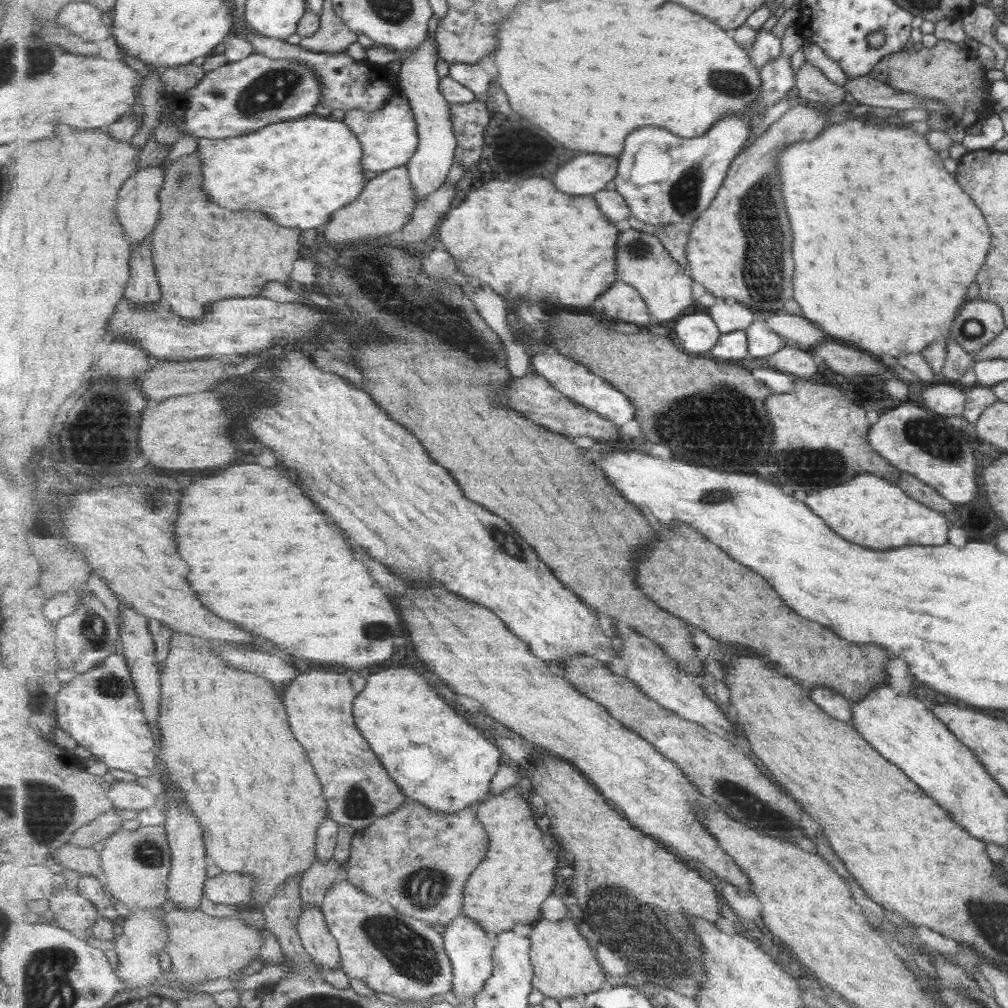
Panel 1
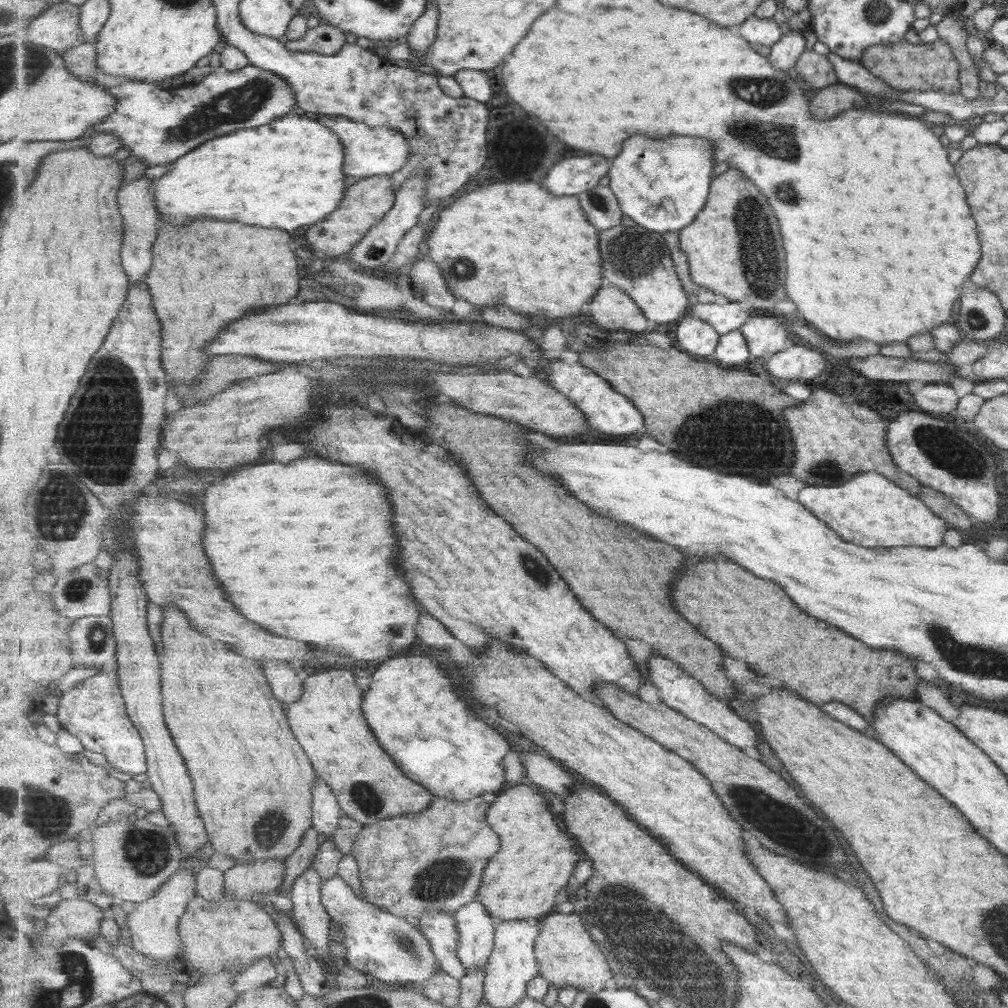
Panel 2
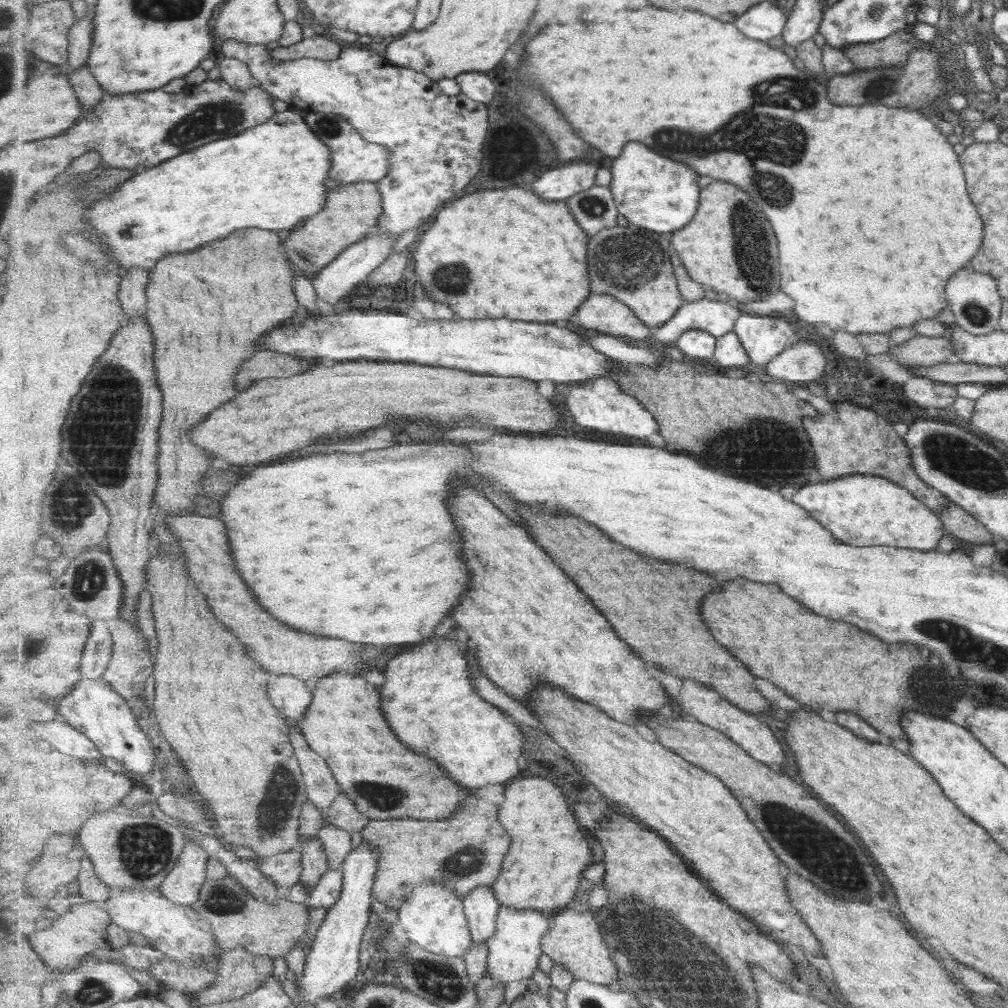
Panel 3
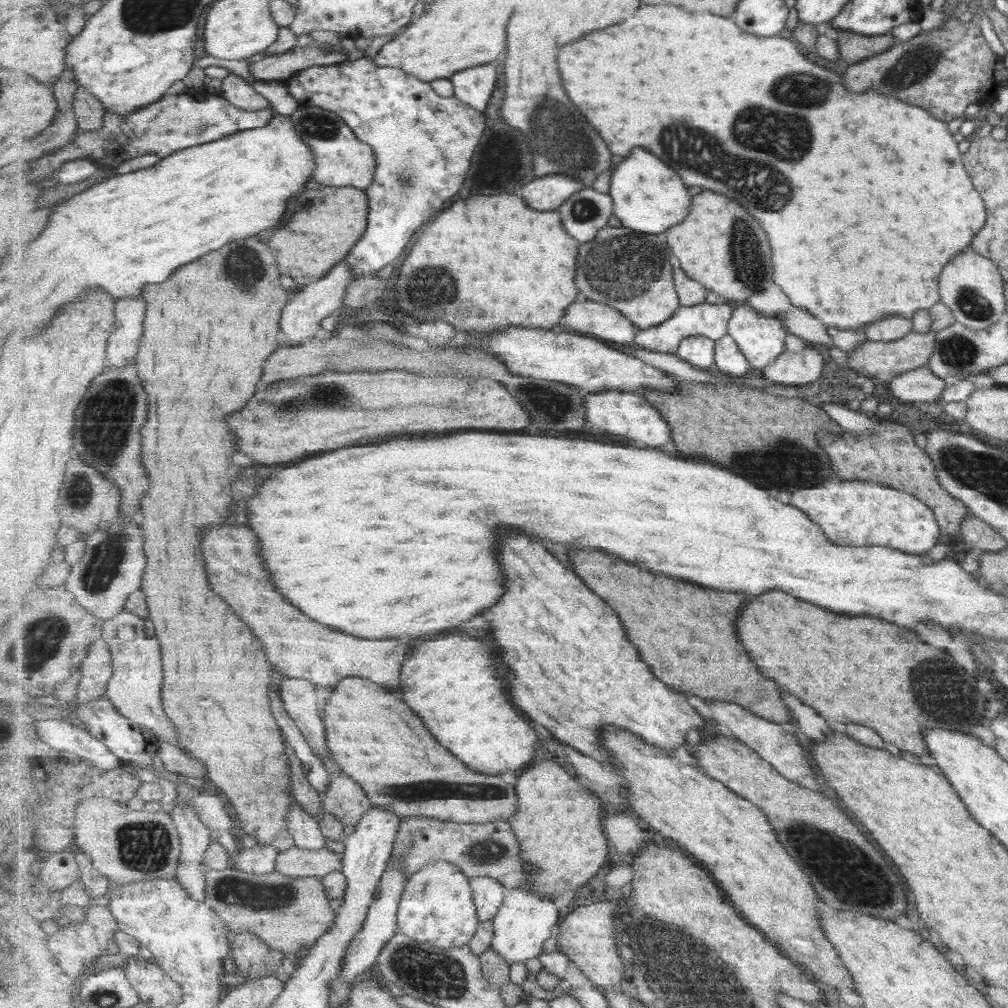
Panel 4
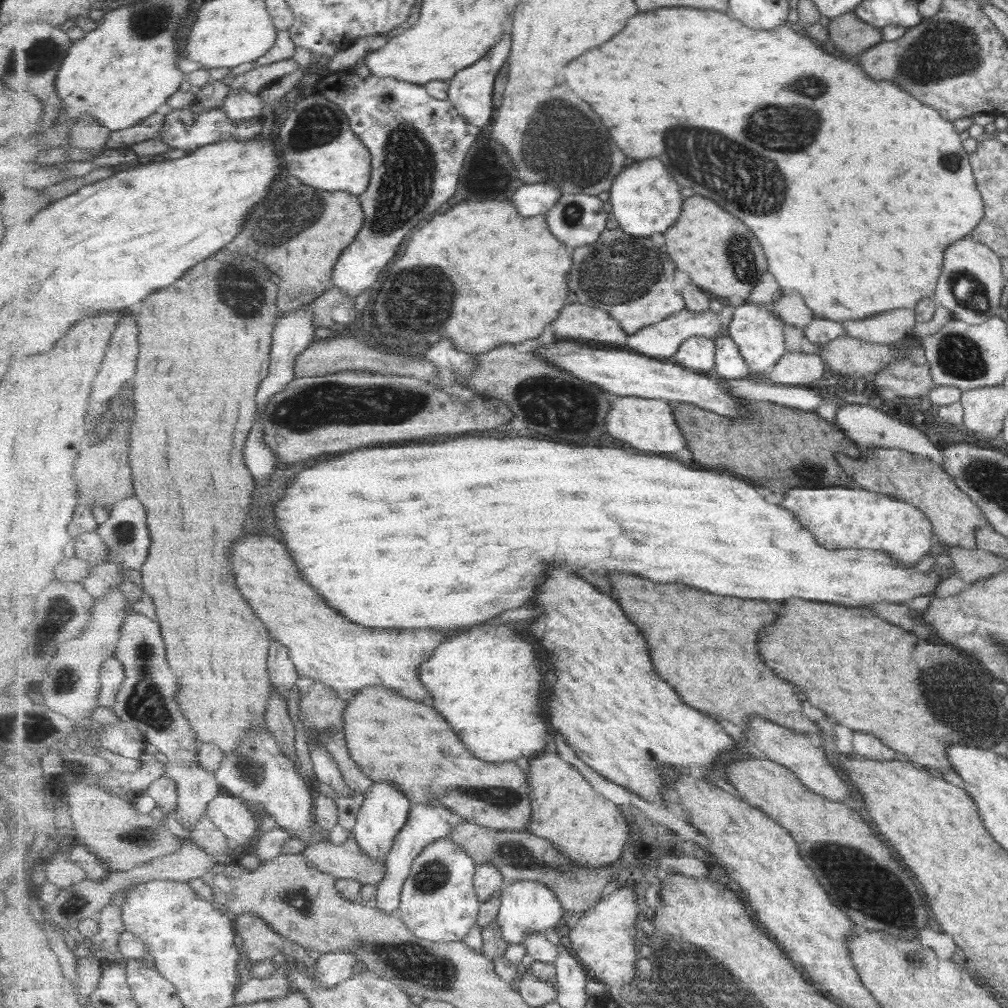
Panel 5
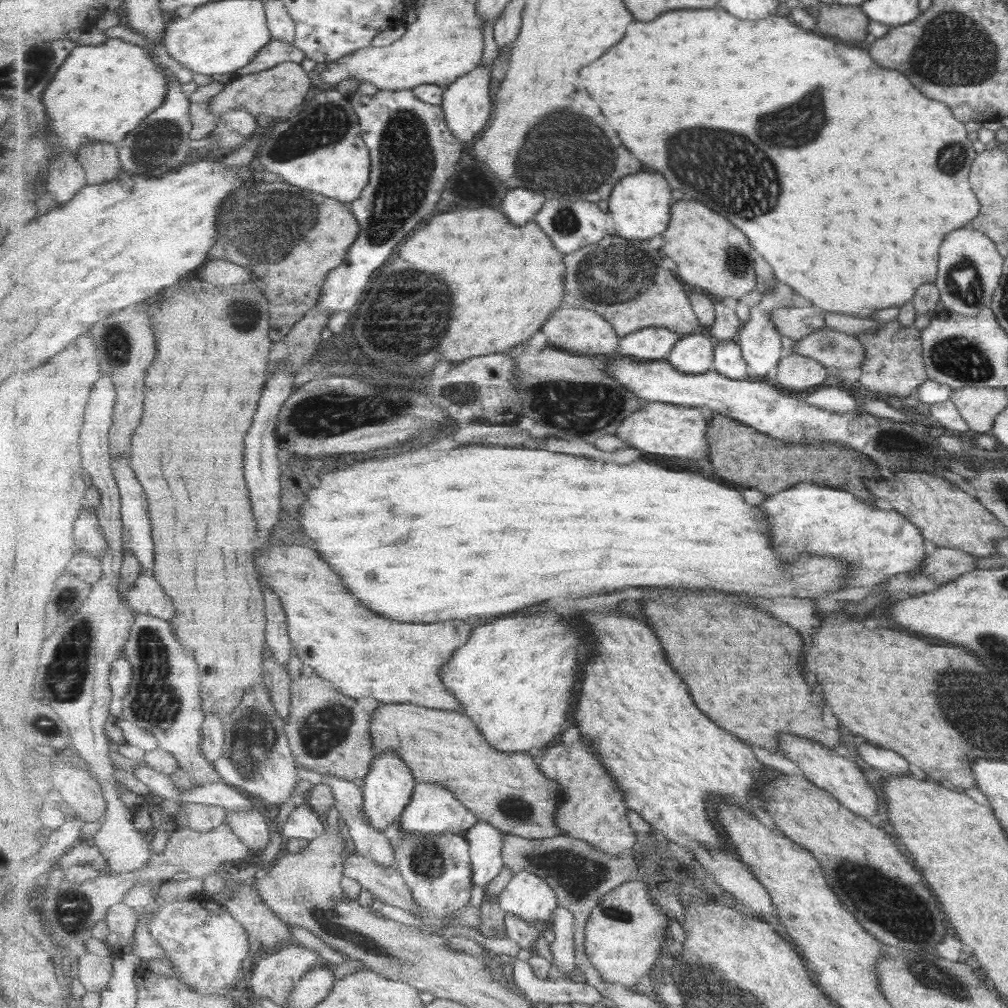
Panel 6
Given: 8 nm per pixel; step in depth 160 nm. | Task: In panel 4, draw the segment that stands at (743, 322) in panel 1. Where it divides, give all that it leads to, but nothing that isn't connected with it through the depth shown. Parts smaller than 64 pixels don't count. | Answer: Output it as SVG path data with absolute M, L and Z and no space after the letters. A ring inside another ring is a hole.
M707 300L700 305L681 305L671 319L666 320L662 325L651 327L646 330L637 329L635 346L641 349L676 354L681 342L688 336L708 336L711 340L720 340L728 334L728 324L731 320L735 307L729 303L709 303Z

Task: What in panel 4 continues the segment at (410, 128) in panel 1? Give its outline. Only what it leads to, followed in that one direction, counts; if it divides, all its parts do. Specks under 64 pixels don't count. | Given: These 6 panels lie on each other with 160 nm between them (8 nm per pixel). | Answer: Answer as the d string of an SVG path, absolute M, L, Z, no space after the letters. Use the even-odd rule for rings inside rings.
M299 105L290 115L299 136L312 148L317 168L313 178L322 186L357 187L366 190L376 178L376 152L370 144L357 138L354 130L336 113L312 105Z

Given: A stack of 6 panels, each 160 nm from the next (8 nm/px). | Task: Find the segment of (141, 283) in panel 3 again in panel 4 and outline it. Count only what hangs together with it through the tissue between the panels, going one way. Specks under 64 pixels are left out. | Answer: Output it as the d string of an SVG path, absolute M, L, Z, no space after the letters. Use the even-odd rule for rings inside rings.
M125 298L117 302L116 331L108 342L109 367L127 366L135 360L143 338L143 320L145 320L145 299Z

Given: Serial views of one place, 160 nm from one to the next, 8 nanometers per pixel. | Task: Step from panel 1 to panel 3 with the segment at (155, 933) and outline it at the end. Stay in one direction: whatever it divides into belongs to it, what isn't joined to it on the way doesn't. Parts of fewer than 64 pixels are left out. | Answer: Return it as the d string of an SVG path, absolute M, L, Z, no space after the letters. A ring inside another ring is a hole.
M193 839L185 840L185 844L175 868L159 889L169 900L192 906L200 899L200 890L207 881L206 872L211 856Z

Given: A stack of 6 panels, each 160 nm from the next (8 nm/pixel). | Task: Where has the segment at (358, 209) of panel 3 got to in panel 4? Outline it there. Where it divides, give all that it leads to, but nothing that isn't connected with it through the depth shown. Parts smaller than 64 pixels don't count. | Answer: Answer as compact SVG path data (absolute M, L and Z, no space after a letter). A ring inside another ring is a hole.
M357 187L307 188L297 198L289 222L277 228L271 238L263 240L277 250L280 272L292 277L299 290L323 279L346 258L368 230L369 199L366 190Z

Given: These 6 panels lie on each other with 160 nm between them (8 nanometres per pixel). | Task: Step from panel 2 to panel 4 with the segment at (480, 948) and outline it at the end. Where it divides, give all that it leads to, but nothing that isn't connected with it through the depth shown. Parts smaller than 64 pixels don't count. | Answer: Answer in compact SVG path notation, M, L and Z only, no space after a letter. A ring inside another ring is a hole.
M474 876L471 885L480 922L494 920L504 903L507 887L489 876Z

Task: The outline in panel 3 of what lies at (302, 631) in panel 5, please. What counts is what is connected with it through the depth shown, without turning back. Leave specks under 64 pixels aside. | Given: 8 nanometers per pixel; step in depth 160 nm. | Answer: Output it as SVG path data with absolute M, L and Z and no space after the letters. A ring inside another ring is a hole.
M189 514L169 517L166 523L179 539L192 579L201 592L205 592L213 614L227 628L231 628L231 632L237 632L237 636L241 636L241 642L249 648L249 656L259 661L270 674L292 674L301 680L309 680L315 676L319 680L335 673L361 675L359 672L368 672L365 670L367 662L359 656L361 644L301 634L287 624L275 620L271 614L265 612L263 606L259 606L255 594L249 590L235 568L227 528L221 520Z

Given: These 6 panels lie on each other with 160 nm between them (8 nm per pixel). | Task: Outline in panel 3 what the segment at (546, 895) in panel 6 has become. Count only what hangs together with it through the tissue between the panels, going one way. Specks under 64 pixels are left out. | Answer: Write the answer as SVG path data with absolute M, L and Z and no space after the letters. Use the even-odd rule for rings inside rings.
M502 905L498 914L496 933L488 940L489 954L487 973L492 980L500 981L507 987L509 983L531 979L540 966L540 958L544 955L544 949L542 948L543 938L552 926L551 918L550 914L541 912L540 910L531 910L530 908L519 909Z

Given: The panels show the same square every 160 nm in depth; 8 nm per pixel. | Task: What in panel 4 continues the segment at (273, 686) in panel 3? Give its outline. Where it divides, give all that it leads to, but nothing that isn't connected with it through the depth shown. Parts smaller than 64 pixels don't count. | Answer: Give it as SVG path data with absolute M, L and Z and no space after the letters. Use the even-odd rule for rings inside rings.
M289 677L281 684L281 697L285 702L287 713L296 721L302 730L311 750L319 756L331 770L335 770L333 753L327 748L327 734L323 721L324 702L319 698L317 686L310 680Z

